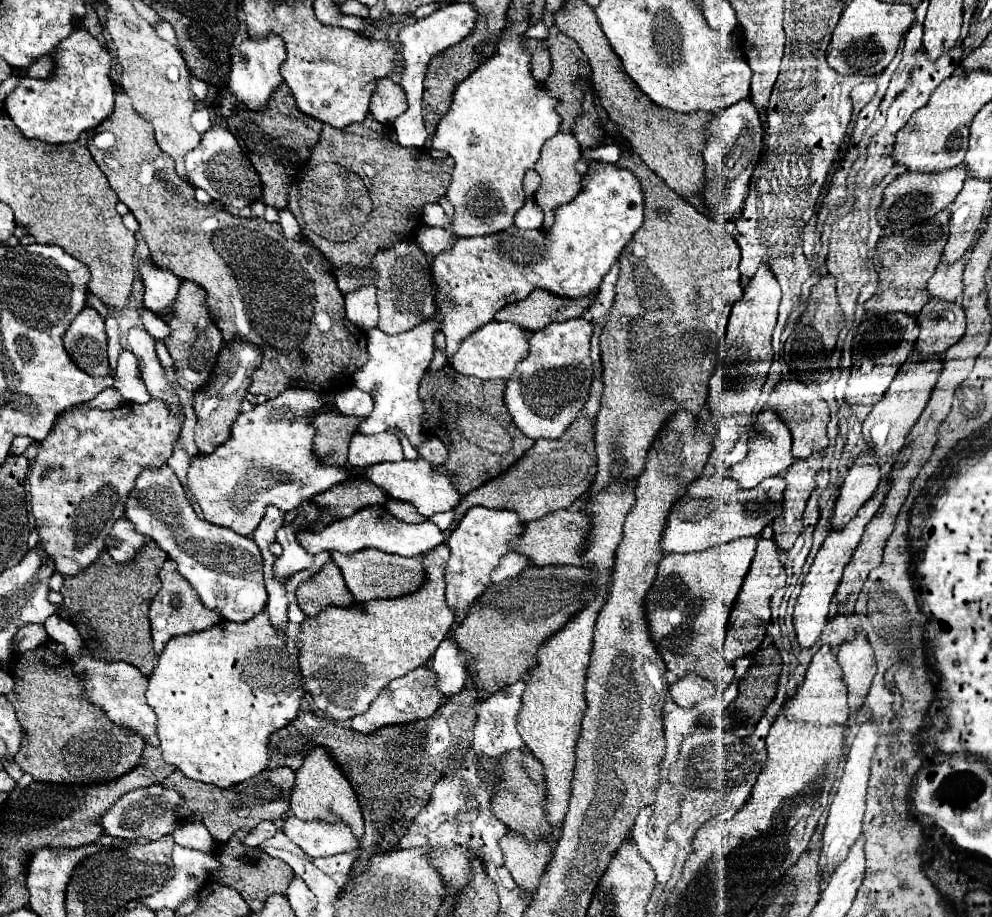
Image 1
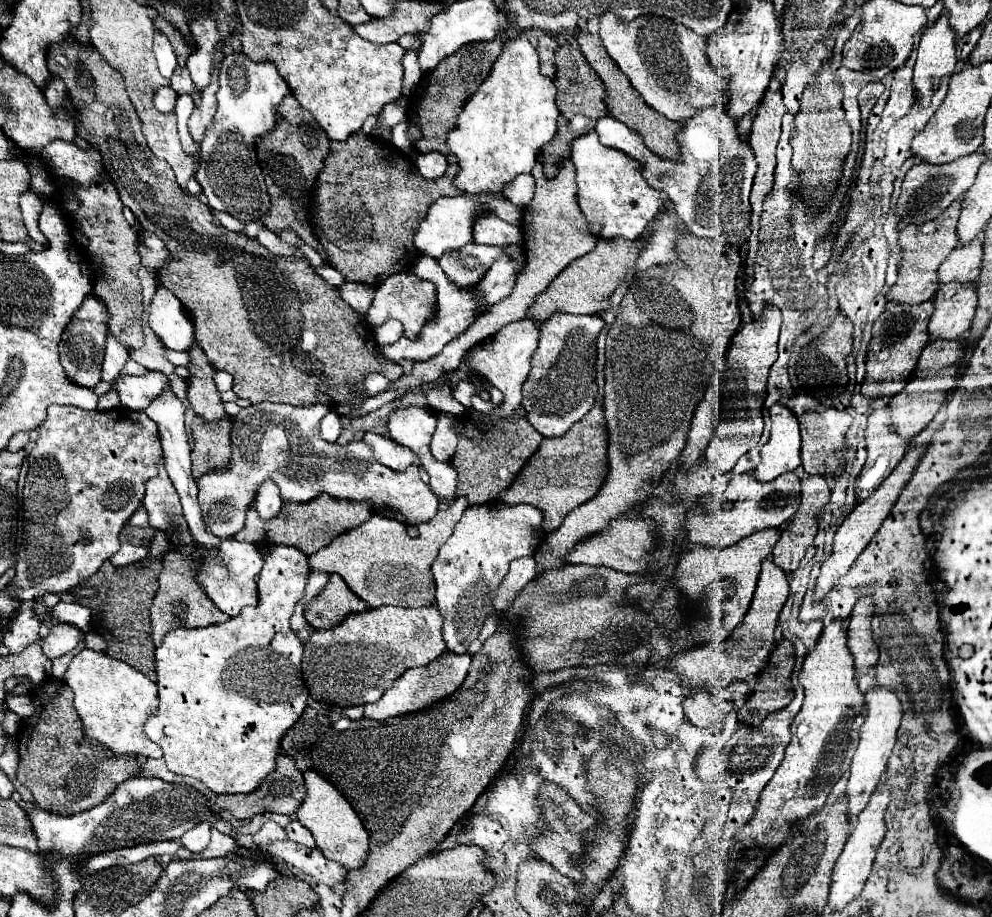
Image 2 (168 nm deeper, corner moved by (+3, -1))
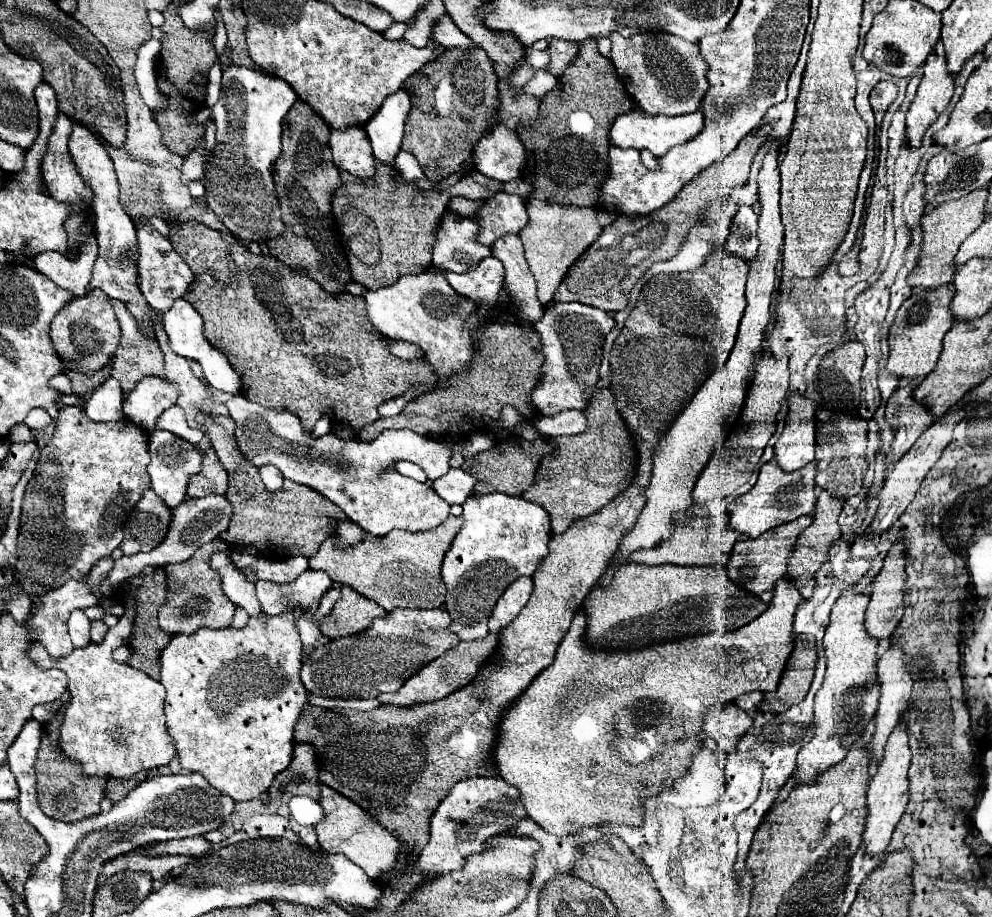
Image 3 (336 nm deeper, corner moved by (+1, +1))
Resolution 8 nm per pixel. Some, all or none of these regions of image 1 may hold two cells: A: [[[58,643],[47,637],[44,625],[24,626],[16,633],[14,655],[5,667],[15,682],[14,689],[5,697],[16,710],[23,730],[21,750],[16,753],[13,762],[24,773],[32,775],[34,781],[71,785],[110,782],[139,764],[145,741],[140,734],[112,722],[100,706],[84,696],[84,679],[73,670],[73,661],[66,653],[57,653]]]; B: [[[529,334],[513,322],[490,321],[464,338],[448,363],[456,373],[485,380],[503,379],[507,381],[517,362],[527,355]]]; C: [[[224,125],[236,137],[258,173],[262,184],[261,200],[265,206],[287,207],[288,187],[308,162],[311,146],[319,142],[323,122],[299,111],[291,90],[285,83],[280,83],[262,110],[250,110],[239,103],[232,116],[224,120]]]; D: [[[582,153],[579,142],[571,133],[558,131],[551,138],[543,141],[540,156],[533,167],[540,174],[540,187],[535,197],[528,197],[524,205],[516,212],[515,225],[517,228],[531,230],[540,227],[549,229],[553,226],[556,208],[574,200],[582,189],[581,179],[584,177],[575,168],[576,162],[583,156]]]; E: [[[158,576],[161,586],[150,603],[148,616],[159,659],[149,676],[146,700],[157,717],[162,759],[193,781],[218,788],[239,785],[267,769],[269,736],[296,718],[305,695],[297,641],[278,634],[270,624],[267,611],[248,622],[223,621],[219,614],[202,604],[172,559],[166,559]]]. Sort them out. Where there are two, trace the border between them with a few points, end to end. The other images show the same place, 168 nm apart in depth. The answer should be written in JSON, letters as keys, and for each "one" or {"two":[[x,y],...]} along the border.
{"A":{"two":[[47,639],[32,649],[14,653]]},"B":"one","C":"one","D":{"two":[[535,197],[535,201],[543,213],[543,226]]},"E":{"two":[[222,620],[191,635],[172,637],[159,655]]}}

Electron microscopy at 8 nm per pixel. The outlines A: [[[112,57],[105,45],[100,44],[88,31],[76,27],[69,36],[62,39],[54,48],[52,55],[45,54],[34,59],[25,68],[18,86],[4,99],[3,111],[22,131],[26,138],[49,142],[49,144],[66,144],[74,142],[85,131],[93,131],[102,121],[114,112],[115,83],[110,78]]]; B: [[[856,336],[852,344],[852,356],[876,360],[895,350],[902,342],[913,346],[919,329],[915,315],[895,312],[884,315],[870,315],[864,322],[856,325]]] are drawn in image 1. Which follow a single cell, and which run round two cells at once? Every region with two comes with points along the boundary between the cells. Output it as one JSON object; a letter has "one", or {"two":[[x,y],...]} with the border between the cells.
{"A":{"two":[[51,55],[53,65],[48,76],[38,78],[31,77],[26,73],[23,74]]},"B":"one"}

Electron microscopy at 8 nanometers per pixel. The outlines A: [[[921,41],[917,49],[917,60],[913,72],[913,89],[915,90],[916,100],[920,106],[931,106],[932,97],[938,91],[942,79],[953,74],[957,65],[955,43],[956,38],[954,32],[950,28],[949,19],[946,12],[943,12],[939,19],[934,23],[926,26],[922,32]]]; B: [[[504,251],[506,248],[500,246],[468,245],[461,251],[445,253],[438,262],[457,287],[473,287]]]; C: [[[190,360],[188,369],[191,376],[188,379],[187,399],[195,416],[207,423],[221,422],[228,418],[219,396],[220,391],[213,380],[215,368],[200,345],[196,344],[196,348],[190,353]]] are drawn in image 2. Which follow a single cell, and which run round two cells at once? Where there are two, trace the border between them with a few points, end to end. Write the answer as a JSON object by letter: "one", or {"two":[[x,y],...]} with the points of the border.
{"A":"one","B":"one","C":"one"}

